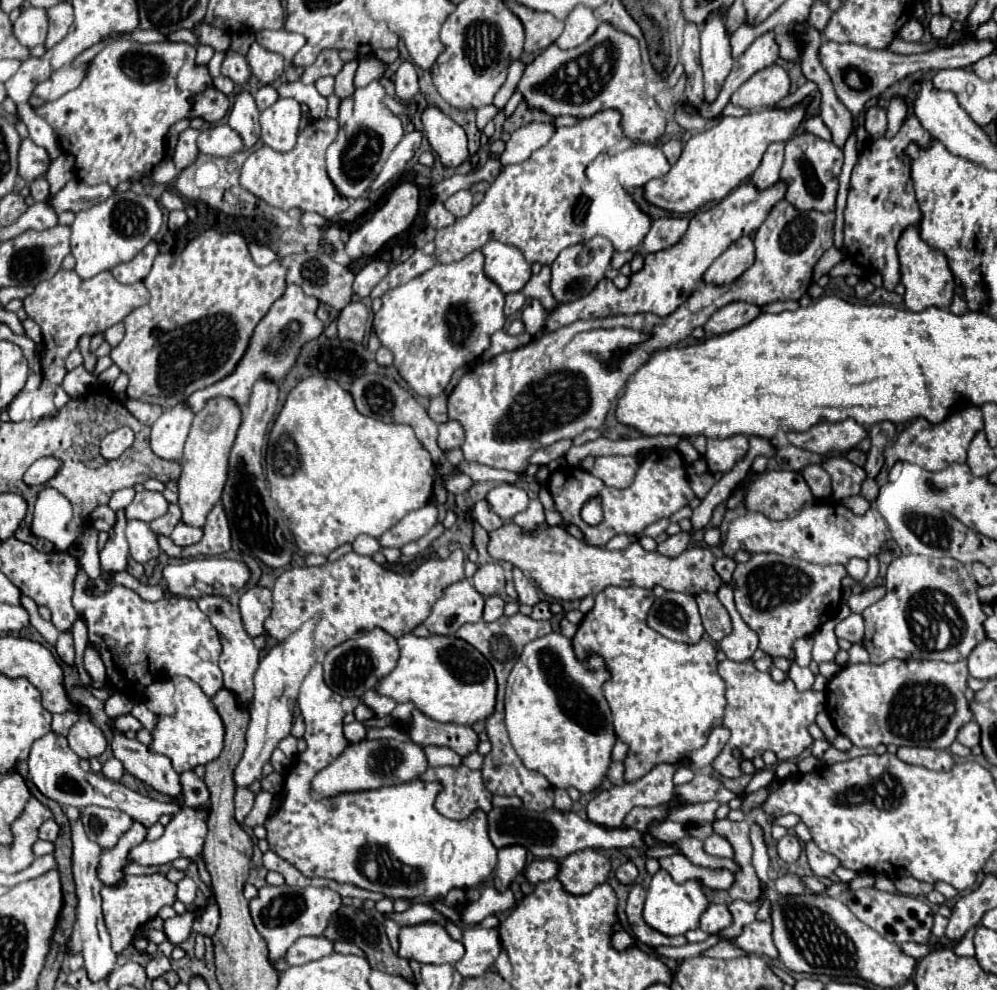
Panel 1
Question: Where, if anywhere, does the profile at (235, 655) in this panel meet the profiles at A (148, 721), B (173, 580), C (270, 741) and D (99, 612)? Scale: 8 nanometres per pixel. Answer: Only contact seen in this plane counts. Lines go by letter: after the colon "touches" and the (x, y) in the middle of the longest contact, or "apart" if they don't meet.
A: apart
B: touches (213, 595)
C: touches (253, 682)
D: touches (217, 635)

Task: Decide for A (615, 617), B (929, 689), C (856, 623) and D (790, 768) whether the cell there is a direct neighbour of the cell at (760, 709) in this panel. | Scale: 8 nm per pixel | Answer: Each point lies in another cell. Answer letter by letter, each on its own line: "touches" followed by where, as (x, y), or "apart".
A: touches (724, 692)
B: touches (826, 699)
C: apart
D: touches (786, 759)

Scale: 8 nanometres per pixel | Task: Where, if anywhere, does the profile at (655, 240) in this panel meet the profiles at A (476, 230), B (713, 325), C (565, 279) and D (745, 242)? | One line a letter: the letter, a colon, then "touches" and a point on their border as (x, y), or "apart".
A: touches (646, 233)
B: apart
C: apart
D: apart

